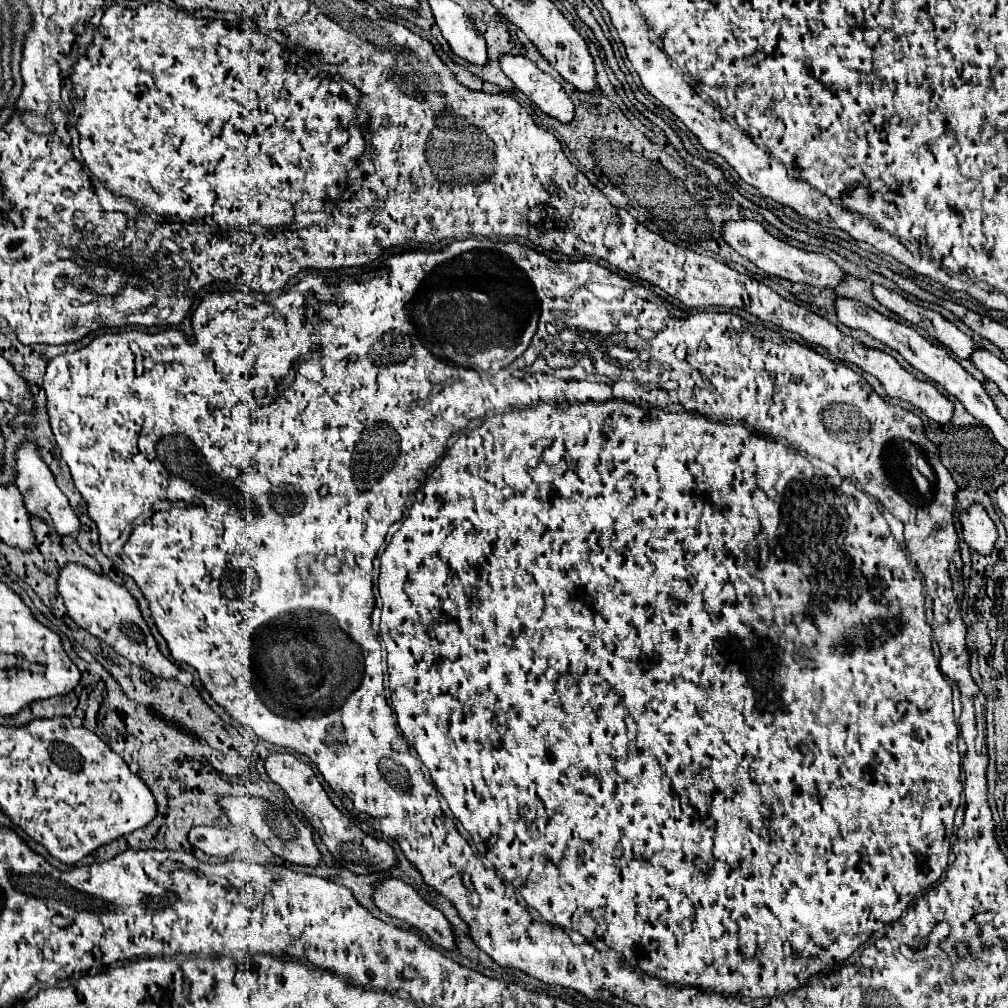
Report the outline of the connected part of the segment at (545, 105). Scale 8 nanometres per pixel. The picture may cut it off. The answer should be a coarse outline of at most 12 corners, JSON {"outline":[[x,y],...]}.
{"outline":[[509,54],[499,66],[541,112],[573,120],[563,86],[531,60]]}

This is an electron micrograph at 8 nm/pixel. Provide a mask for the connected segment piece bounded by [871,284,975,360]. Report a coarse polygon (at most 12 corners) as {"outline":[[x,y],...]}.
{"outline":[[871,286],[881,306],[927,330],[967,360],[975,342],[939,312],[917,306],[899,292]]}

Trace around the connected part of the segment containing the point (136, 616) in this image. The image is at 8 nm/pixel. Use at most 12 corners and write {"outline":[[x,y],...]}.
{"outline":[[69,562],[57,592],[69,618],[161,678],[159,652],[135,598],[109,576]]}

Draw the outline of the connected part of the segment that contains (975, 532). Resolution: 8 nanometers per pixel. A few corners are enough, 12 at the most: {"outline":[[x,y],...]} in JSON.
{"outline":[[977,502],[959,514],[963,540],[989,554],[997,528]]}

